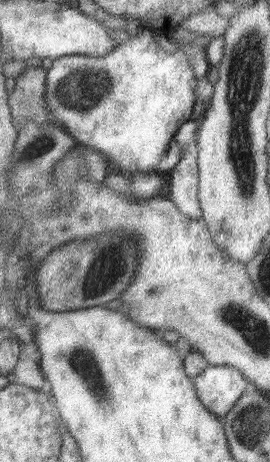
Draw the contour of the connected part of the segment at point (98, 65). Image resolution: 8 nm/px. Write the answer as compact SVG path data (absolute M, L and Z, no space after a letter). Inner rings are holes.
M150 27L141 35L135 35L127 42L119 44L111 54L106 56L90 56L87 54L65 56L53 61L53 66L50 69L49 81L47 81L49 110L55 114L53 122L65 125L69 131L80 141L82 146L89 148L91 151L101 151L108 159L119 163L123 172L134 174L138 172L158 172L159 163L163 161L163 157L169 151L173 139L178 137L181 128L193 119L195 107L197 107L199 79L197 79L197 71L191 63L189 53L183 49L183 46L178 45L175 52L167 52L165 48L161 48L157 44L156 34L158 30Z

